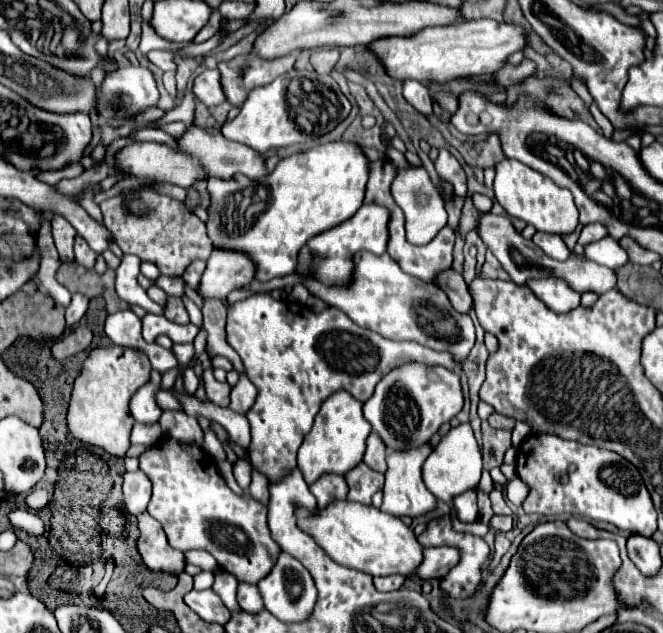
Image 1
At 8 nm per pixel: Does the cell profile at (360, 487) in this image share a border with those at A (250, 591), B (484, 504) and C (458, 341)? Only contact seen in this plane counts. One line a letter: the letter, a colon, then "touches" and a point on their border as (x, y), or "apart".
A: apart
B: apart
C: apart

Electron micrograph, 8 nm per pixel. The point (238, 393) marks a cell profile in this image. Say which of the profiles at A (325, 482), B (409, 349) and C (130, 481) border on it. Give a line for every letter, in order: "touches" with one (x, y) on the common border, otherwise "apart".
A: apart
B: touches (256, 393)
C: apart

